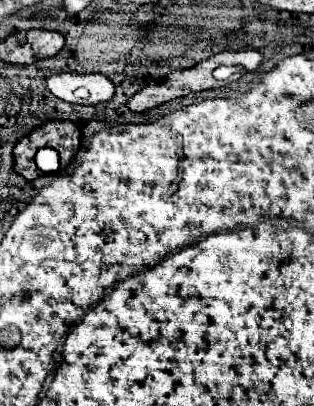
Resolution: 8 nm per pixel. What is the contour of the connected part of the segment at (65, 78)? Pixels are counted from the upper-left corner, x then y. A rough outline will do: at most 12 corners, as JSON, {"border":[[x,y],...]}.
{"border":[[57,74],[47,88],[73,104],[115,96],[113,82],[95,74]]}

